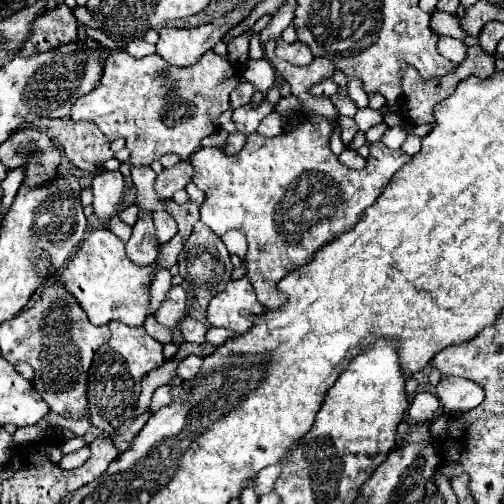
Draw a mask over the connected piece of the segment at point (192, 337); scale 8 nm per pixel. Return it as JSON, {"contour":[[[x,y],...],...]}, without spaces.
{"contour":[[[184,317],[184,321],[180,323],[180,331],[182,331],[184,341],[190,341],[190,343],[204,343],[204,341],[206,341],[208,327],[206,327],[204,323],[200,323],[198,319]]]}

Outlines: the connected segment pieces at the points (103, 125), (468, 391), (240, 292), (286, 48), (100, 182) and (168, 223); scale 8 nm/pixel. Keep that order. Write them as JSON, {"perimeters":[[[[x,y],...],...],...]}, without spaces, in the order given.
{"perimeters":[[[[114,51],[104,63],[104,75],[100,85],[80,97],[72,105],[72,119],[90,119],[108,139],[126,139],[126,147],[130,149],[132,165],[150,165],[154,159],[160,159],[166,153],[176,153],[180,159],[188,159],[192,153],[200,149],[200,141],[218,129],[218,117],[230,107],[228,95],[238,87],[240,71],[226,57],[214,51],[206,51],[202,59],[190,67],[174,67],[168,65],[160,55],[148,55],[142,59],[132,57],[126,51]]],[[[446,377],[436,385],[436,397],[448,415],[460,415],[484,401],[484,387],[470,379]]],[[[248,277],[228,281],[226,289],[212,297],[208,305],[208,321],[214,327],[226,327],[234,333],[246,333],[254,323],[242,315],[244,311],[252,315],[266,313],[266,307],[258,303]]],[[[278,39],[278,43],[276,43],[276,55],[280,59],[292,63],[292,65],[298,65],[298,67],[312,63],[312,51],[308,49],[308,45],[300,43],[300,41],[296,41],[296,43],[290,45],[290,43]]],[[[102,171],[92,179],[94,193],[94,215],[100,219],[110,219],[118,215],[120,203],[124,199],[124,177],[120,171]]],[[[156,211],[156,213],[152,213],[152,217],[154,217],[158,241],[160,243],[170,241],[176,235],[176,221],[168,213],[164,213],[164,211]]]]}

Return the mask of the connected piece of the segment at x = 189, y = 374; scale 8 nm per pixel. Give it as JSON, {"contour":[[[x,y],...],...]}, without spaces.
{"contour":[[[188,355],[188,357],[178,365],[176,373],[178,373],[180,379],[188,381],[188,379],[194,379],[194,377],[198,375],[200,367],[202,367],[202,357],[198,357],[198,355]]]}

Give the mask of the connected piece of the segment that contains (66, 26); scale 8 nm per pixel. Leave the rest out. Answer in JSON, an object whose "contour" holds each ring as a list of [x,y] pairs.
{"contour":[[[58,5],[34,21],[32,33],[20,53],[30,55],[34,51],[50,51],[68,41],[76,41],[76,17],[66,5]]]}

